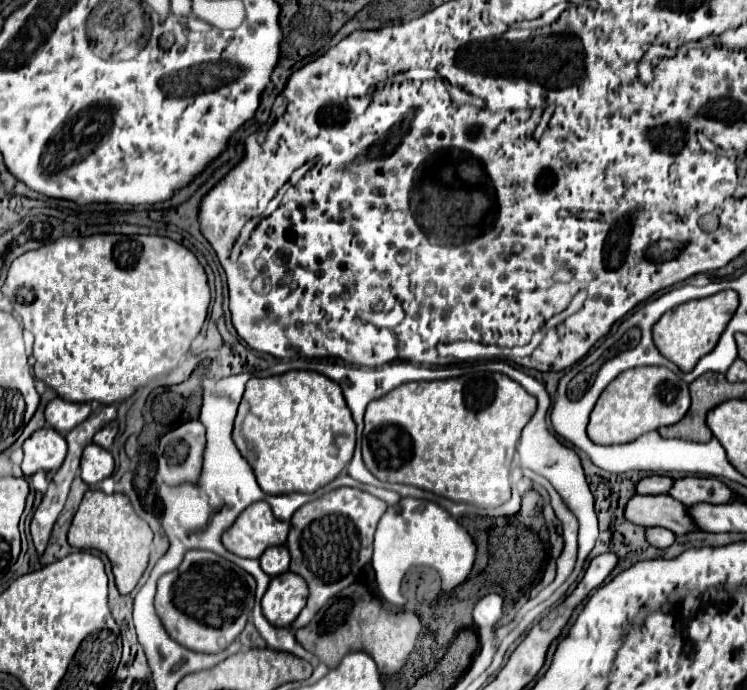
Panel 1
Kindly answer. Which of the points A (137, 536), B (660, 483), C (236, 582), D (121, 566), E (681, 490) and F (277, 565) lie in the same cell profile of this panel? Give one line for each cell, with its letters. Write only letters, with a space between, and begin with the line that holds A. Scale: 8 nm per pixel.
A D
B
C
E
F

